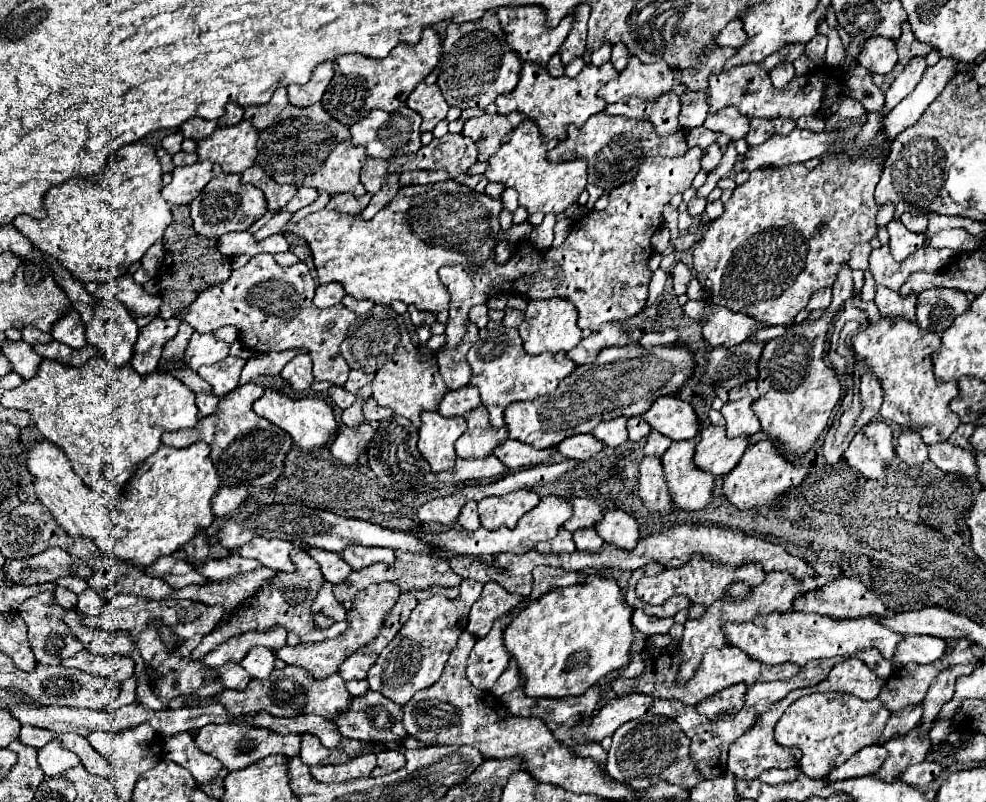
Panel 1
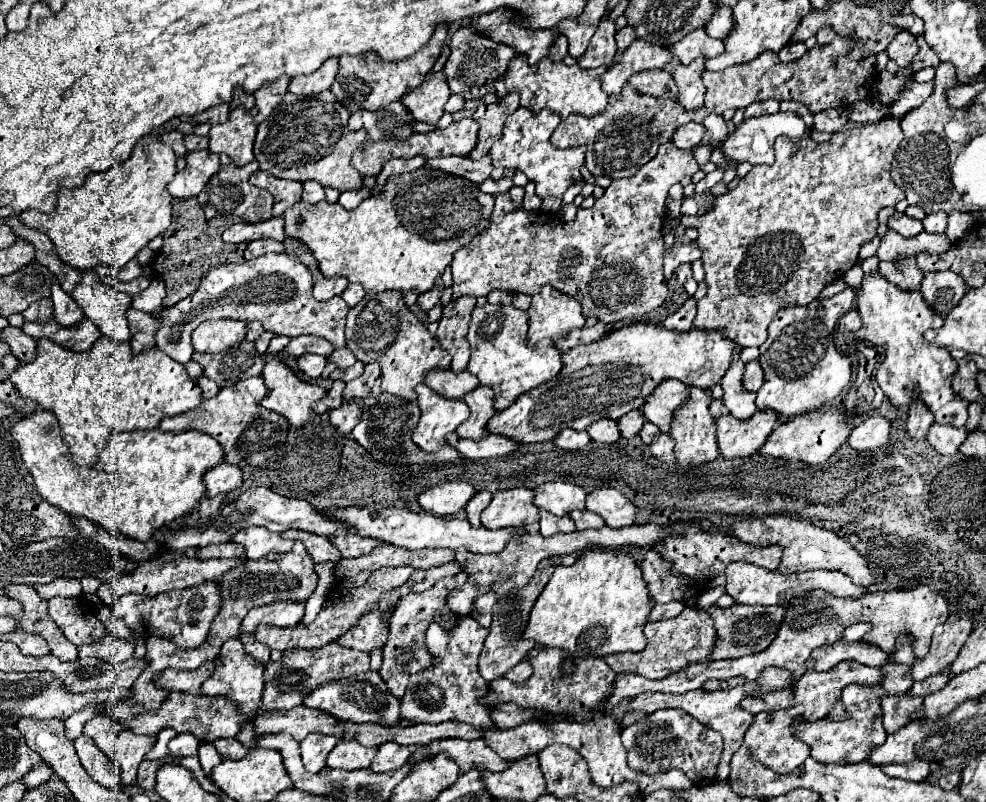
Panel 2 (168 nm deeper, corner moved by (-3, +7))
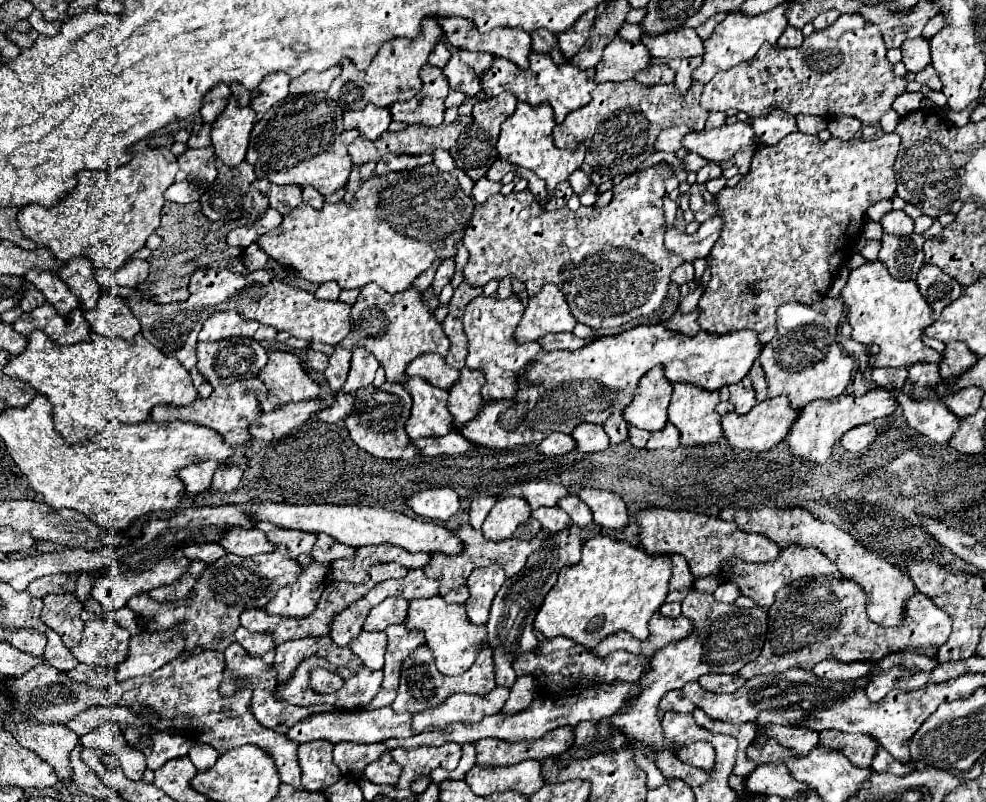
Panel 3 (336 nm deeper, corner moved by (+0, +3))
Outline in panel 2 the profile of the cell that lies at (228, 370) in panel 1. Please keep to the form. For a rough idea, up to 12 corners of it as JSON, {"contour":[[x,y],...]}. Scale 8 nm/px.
{"contour":[[254,342],[220,354],[194,352],[220,388],[258,376],[264,356]]}

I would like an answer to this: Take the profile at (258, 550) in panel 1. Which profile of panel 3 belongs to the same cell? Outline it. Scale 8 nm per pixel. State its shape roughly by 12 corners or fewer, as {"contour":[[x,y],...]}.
{"contour":[[241,526],[227,530],[219,544],[237,556],[275,550],[263,530]]}

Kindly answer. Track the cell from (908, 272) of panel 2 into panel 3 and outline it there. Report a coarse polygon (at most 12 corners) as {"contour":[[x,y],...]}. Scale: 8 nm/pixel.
{"contour":[[883,234],[879,260],[899,280],[913,280],[923,234]]}

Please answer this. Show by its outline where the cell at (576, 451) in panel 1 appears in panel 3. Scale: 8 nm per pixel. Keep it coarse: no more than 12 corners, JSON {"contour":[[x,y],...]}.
{"contour":[[553,432],[539,450],[545,456],[561,456],[575,448],[569,434]]}

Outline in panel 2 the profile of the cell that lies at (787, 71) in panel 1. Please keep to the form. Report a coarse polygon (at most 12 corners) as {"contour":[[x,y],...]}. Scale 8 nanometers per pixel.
{"contour":[[786,44],[778,58],[782,62],[794,62],[804,52],[804,44]]}

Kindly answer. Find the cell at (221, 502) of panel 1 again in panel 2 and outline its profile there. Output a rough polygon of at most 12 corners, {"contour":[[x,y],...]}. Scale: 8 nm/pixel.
{"contour":[[226,462],[204,476],[208,496],[234,492],[242,486],[238,466]]}

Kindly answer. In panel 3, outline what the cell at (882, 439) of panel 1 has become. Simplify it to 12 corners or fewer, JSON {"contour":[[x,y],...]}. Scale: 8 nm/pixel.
{"contour":[[872,423],[863,424],[841,436],[841,446],[861,452],[877,437]]}

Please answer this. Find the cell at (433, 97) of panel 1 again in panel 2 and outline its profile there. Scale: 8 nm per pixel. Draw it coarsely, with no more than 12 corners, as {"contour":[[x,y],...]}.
{"contour":[[444,72],[402,98],[418,122],[436,126],[450,98]]}

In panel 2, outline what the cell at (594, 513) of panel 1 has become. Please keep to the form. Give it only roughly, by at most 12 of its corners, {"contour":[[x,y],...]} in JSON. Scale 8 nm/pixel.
{"contour":[[576,484],[534,488],[536,506],[556,516],[586,510],[588,494]]}

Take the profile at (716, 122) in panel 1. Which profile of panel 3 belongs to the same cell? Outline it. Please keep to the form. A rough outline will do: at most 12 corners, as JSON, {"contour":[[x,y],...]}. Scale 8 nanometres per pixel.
{"contour":[[781,110],[753,118],[757,146],[775,146],[797,132],[797,120]]}

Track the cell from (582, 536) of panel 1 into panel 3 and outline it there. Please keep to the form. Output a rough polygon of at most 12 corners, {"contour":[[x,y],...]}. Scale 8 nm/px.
{"contour":[[563,496],[557,506],[585,528],[593,522],[589,506],[577,496]]}

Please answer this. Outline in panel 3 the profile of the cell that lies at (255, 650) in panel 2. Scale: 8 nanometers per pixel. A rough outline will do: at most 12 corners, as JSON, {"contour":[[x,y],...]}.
{"contour":[[237,628],[237,642],[255,658],[273,650],[269,632]]}

